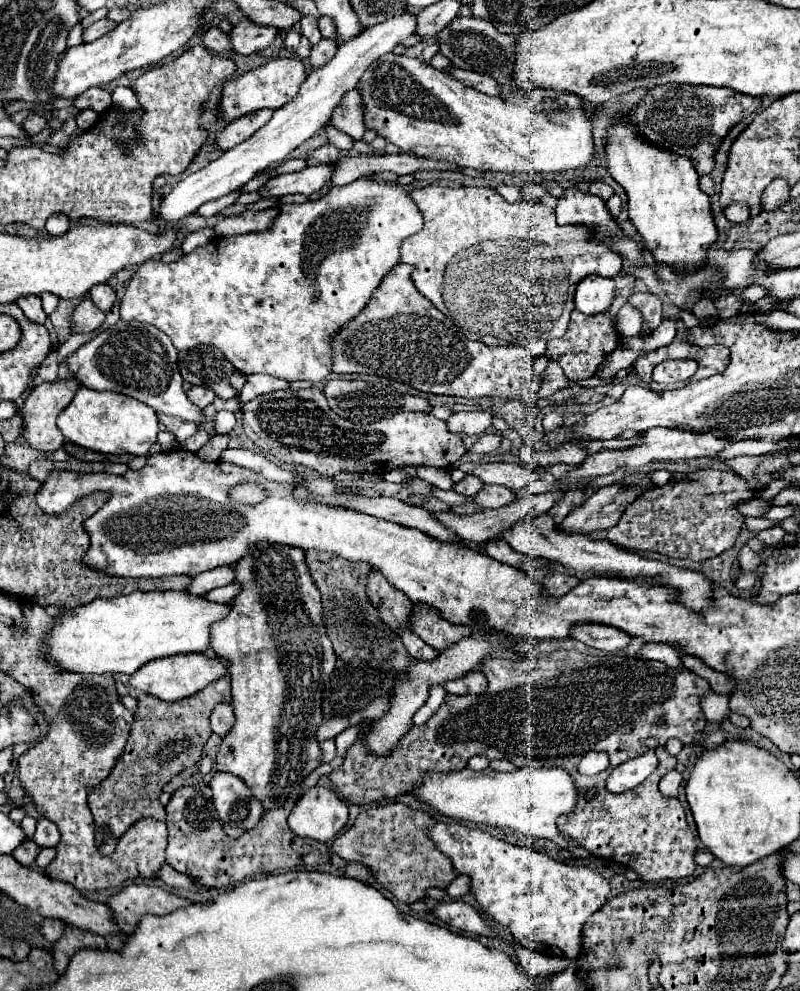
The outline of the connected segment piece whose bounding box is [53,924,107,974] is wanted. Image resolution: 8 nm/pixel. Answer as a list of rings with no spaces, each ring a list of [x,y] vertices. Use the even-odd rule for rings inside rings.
[[[65,926],[61,938],[53,944],[53,960],[55,960],[55,970],[59,974],[65,972],[69,958],[81,950],[81,948],[97,948],[97,950],[105,950],[105,938],[99,934],[93,934],[89,930],[81,930],[77,926]]]

